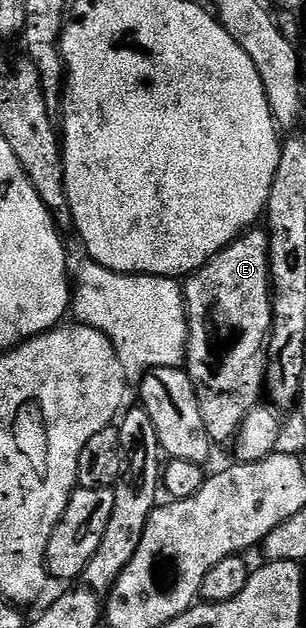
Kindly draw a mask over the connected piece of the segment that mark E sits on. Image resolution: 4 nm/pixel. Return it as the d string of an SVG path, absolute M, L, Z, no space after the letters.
M251 228L225 246L184 282L190 339L186 342L184 369L196 388L204 428L211 443L233 443L248 412L259 405L266 385L266 347L274 326L274 295L270 285L270 236L265 229Z

